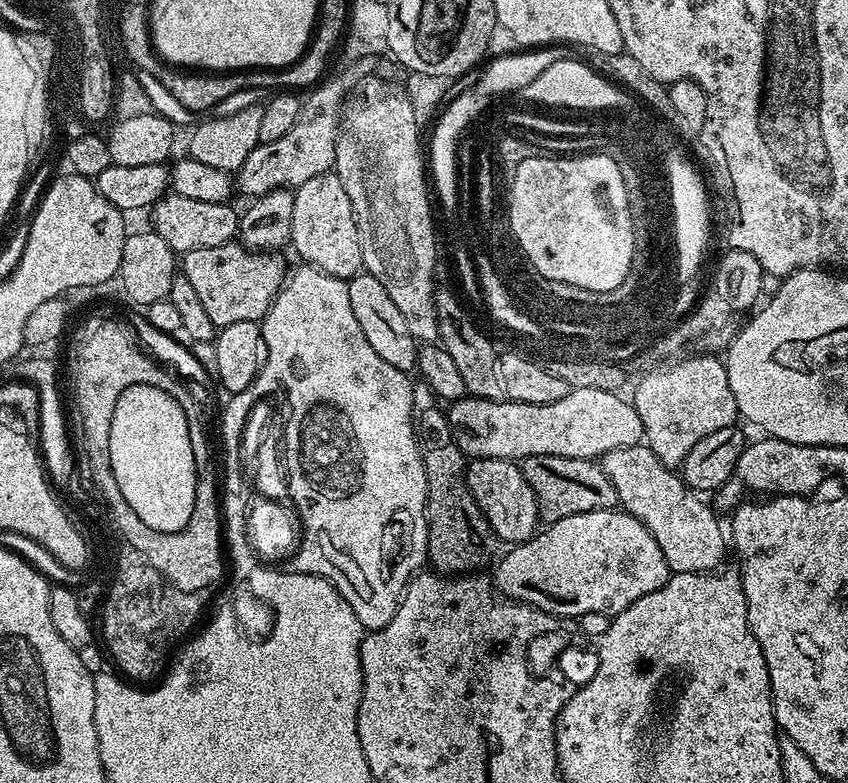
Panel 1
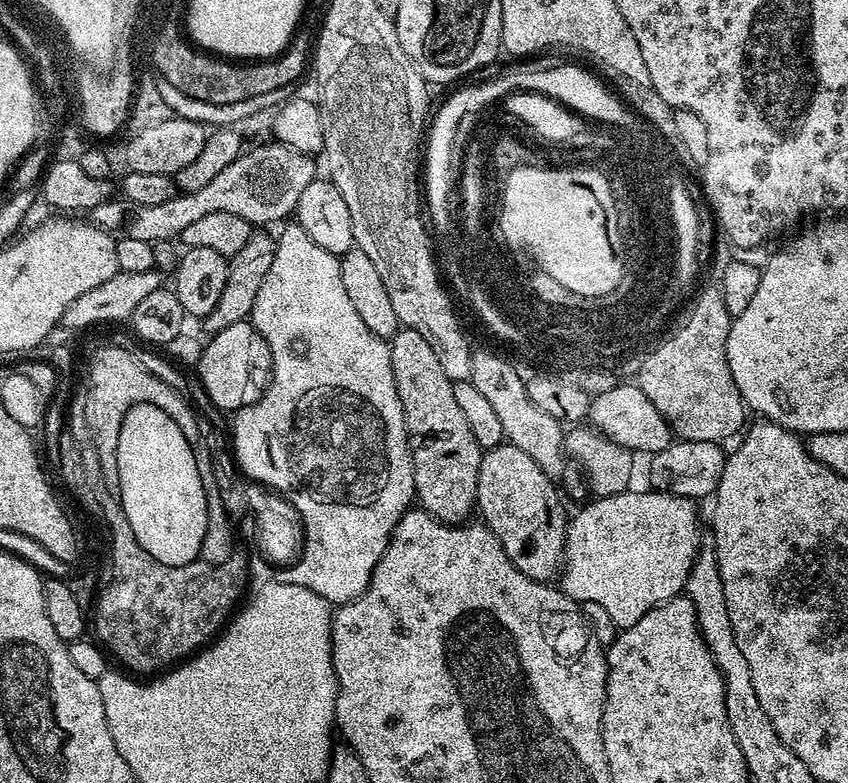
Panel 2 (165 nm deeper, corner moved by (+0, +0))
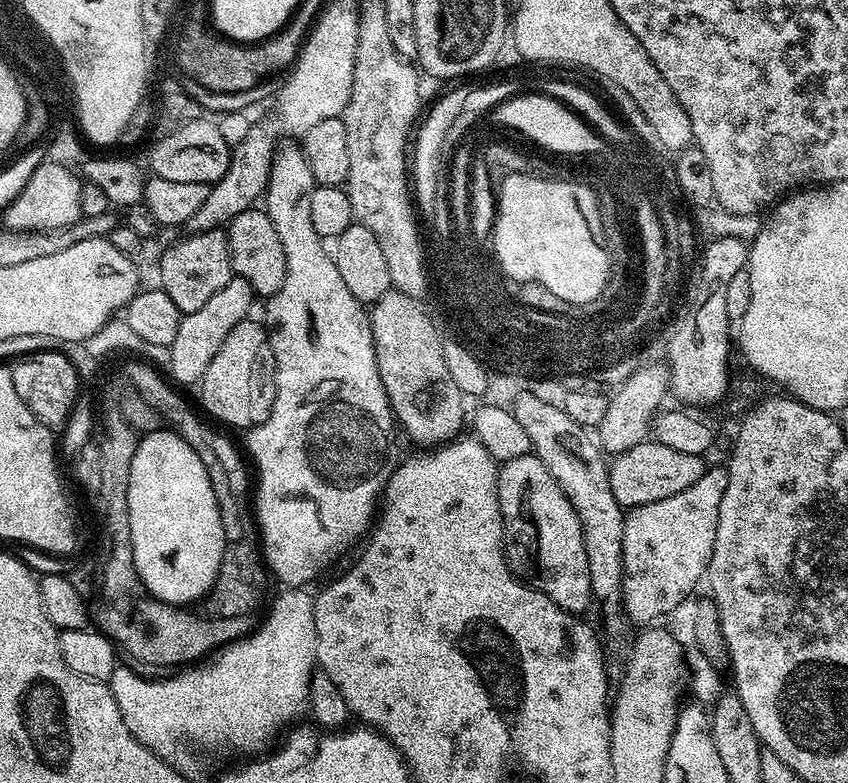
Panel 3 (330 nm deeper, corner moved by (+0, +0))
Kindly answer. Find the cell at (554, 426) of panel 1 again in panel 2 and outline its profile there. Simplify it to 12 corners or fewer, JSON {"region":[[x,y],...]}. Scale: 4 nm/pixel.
{"region":[[616,382],[590,409],[595,431],[633,454],[661,452],[671,426],[639,383]]}

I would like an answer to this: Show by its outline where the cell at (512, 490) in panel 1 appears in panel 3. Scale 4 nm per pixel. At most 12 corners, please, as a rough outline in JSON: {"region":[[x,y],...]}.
{"region":[[535,454],[503,461],[513,576],[562,610],[593,603],[578,514]]}

